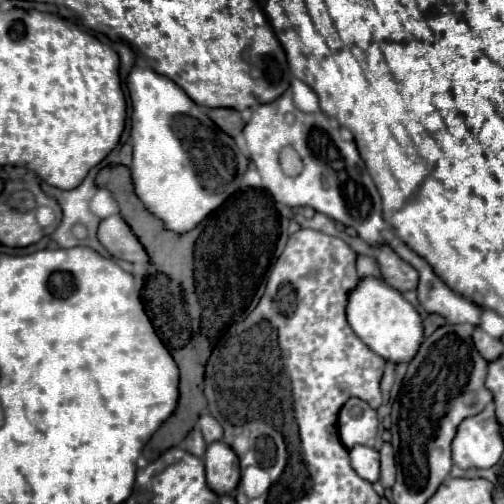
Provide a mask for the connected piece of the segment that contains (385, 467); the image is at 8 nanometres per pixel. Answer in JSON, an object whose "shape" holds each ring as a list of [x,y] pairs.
{"shape":[[[389,442],[383,444],[381,452],[381,478],[379,482],[383,484],[383,488],[391,488],[395,482],[395,460],[393,460],[393,448]]]}

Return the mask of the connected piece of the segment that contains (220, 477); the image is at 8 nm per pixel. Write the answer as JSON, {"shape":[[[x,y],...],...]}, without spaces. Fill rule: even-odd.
{"shape":[[[213,442],[205,452],[207,484],[217,494],[229,494],[239,484],[239,460],[237,454],[225,442]]]}

